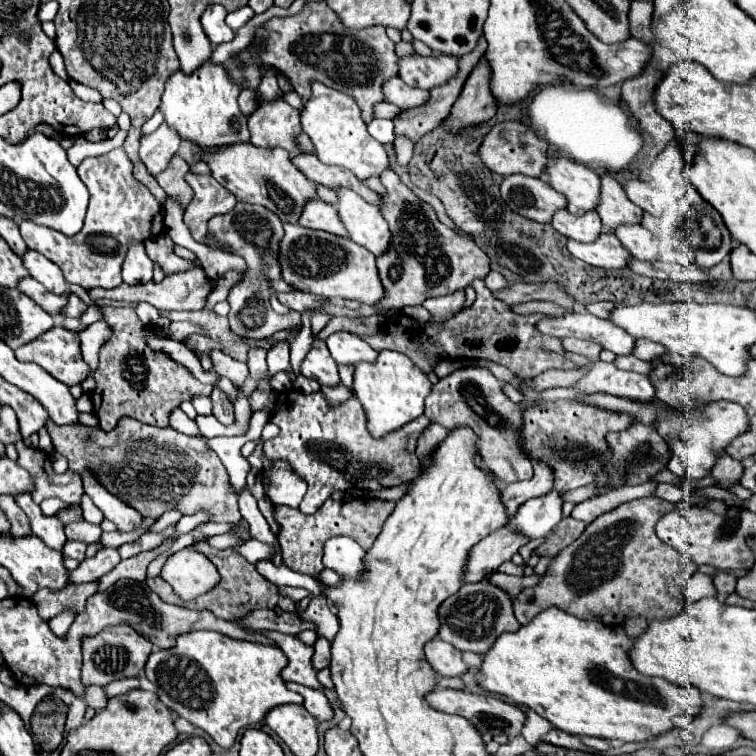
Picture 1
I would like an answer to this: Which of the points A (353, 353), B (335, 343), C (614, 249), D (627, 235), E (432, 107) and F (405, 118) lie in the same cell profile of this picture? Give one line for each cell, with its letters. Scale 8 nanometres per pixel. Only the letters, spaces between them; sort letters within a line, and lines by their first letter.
A B
C
D
E F

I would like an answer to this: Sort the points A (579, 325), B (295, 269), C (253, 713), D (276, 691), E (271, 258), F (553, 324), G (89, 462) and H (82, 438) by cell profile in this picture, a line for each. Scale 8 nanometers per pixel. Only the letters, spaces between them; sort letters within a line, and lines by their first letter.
A F
B
C D
E
G H

